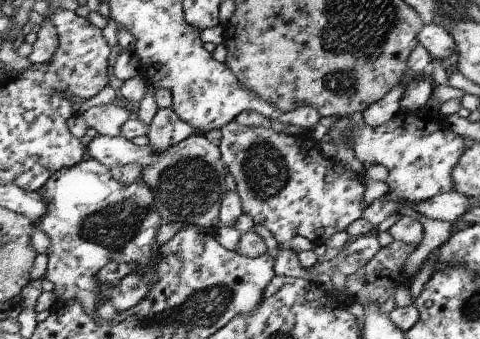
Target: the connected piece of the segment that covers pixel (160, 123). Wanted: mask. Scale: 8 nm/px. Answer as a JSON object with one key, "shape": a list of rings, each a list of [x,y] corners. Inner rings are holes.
{"shape":[[[170,107],[157,108],[147,130],[148,146],[161,152],[193,135],[193,130],[173,113]]]}

